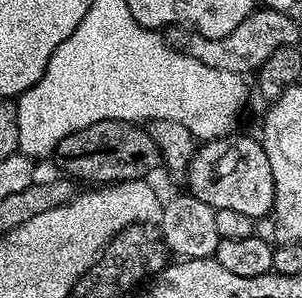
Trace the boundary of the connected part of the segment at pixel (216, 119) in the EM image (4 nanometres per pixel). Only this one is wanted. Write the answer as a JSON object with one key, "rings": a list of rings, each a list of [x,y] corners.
{"rings":[[[152,29],[148,35],[76,35],[68,37],[45,60],[46,68],[38,84],[27,86],[18,108],[19,152],[31,159],[49,158],[60,141],[78,129],[96,121],[119,119],[125,123],[141,124],[142,119],[180,122],[198,141],[218,139],[235,130],[234,122],[246,103],[246,82],[243,76],[220,69],[208,69],[198,59],[170,46],[165,38]]]}

